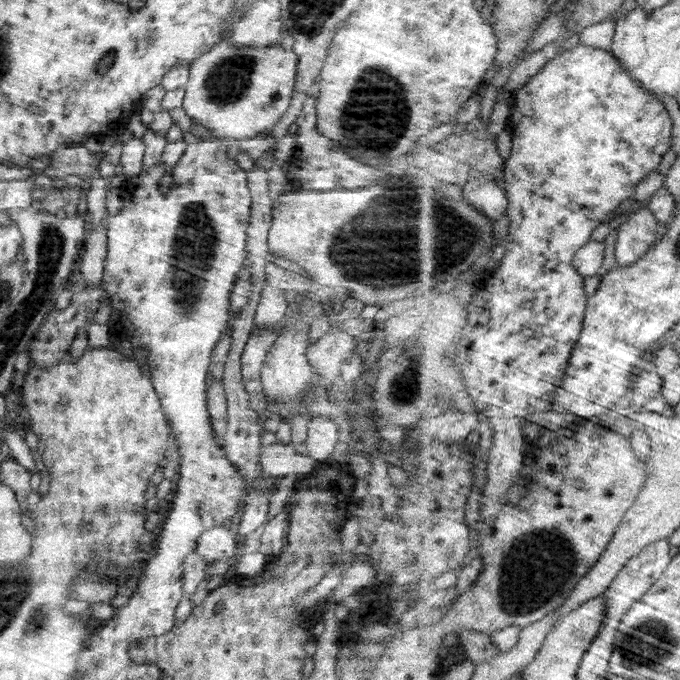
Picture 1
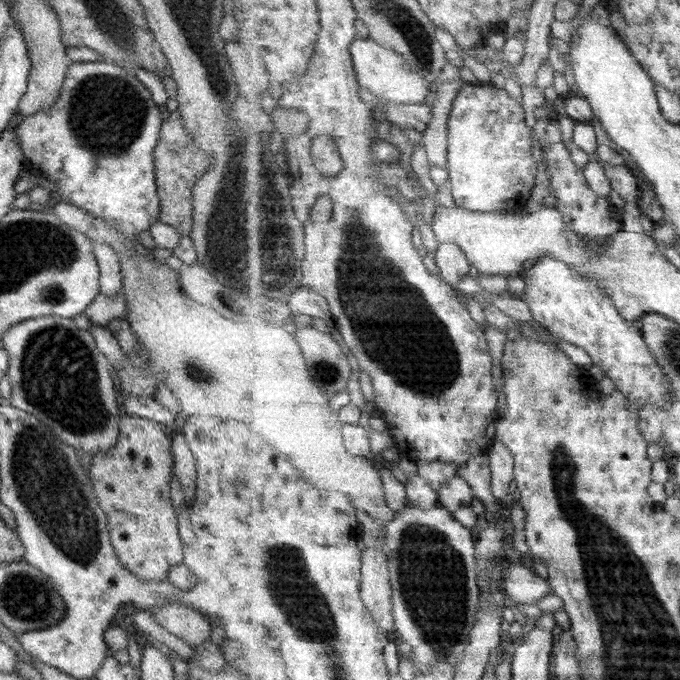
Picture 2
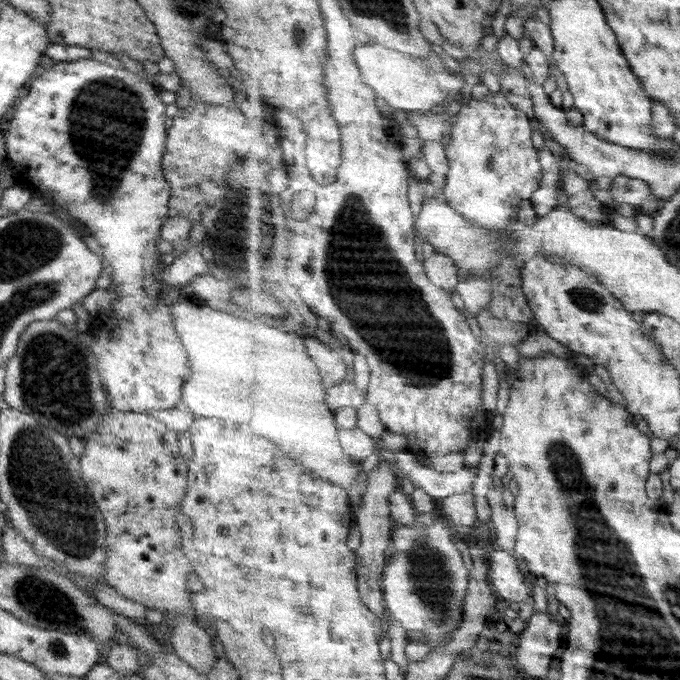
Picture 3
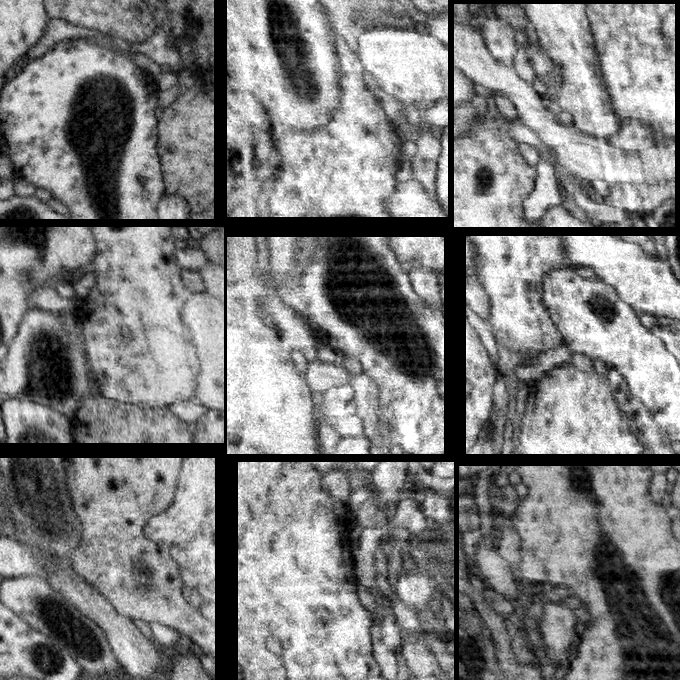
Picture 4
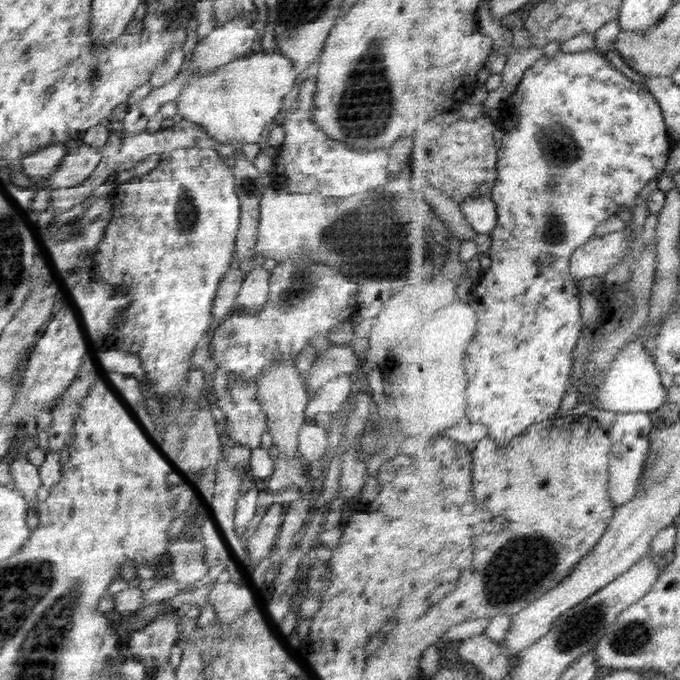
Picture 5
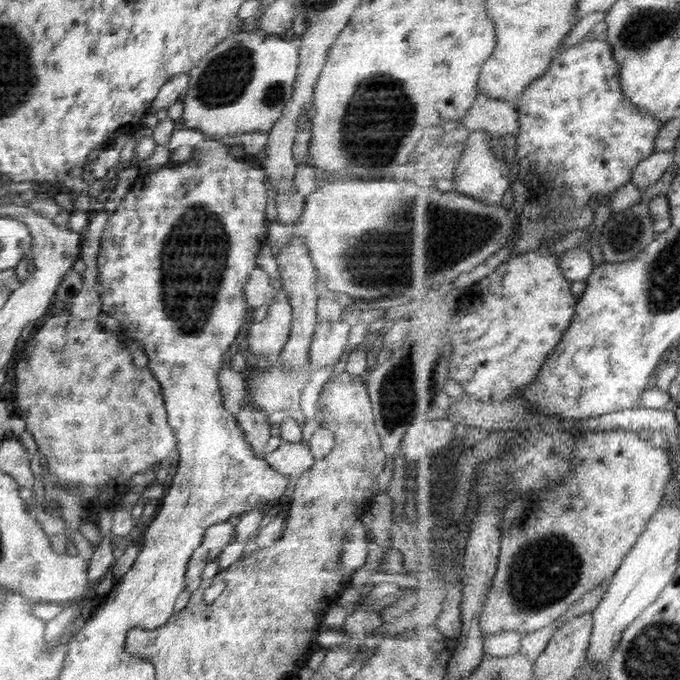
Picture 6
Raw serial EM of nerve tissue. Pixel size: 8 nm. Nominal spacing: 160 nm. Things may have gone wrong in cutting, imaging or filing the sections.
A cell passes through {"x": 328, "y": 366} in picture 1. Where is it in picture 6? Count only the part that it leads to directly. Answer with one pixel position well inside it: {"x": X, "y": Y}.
{"x": 328, "y": 342}

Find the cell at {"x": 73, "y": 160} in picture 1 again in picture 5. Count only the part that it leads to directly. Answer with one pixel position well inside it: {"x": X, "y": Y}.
{"x": 38, "y": 165}

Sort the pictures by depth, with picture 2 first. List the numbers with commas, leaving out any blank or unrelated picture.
2, 3, 4, 5, 1, 6

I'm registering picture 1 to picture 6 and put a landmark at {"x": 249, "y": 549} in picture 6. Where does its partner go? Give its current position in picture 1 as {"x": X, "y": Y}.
{"x": 255, "y": 558}

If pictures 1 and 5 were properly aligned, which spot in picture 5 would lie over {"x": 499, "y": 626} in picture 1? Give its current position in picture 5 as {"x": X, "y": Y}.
{"x": 483, "y": 620}

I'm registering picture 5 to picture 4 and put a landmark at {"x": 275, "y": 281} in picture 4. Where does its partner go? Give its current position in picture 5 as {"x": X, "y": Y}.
{"x": 391, "y": 268}

